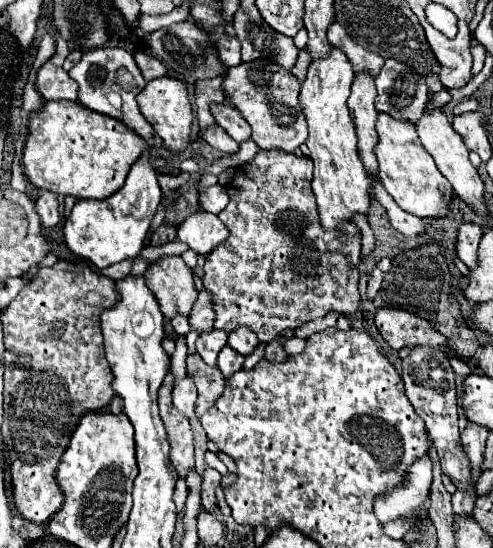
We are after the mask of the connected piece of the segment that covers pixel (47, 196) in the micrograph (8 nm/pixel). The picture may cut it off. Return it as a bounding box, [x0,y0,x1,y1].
[35,190,59,226]

